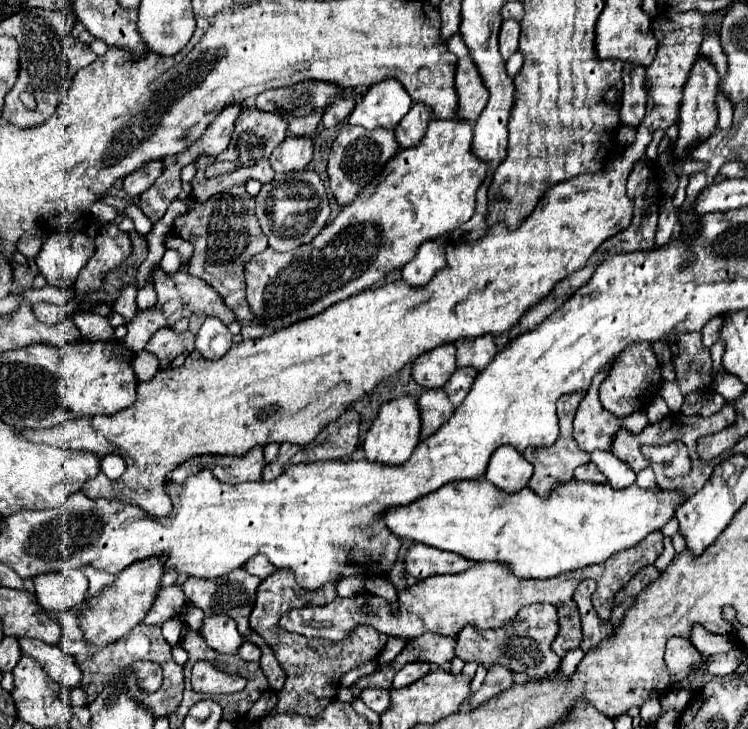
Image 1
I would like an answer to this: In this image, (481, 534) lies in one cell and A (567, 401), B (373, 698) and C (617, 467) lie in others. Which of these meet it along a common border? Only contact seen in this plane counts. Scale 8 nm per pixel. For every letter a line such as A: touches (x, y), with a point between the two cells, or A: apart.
A: touches (550, 490)
B: apart
C: touches (620, 488)

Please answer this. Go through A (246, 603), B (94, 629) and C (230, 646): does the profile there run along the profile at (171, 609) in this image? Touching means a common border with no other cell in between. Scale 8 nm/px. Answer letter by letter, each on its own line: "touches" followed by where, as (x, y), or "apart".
A: touches (183, 594)
B: touches (151, 607)
C: apart

